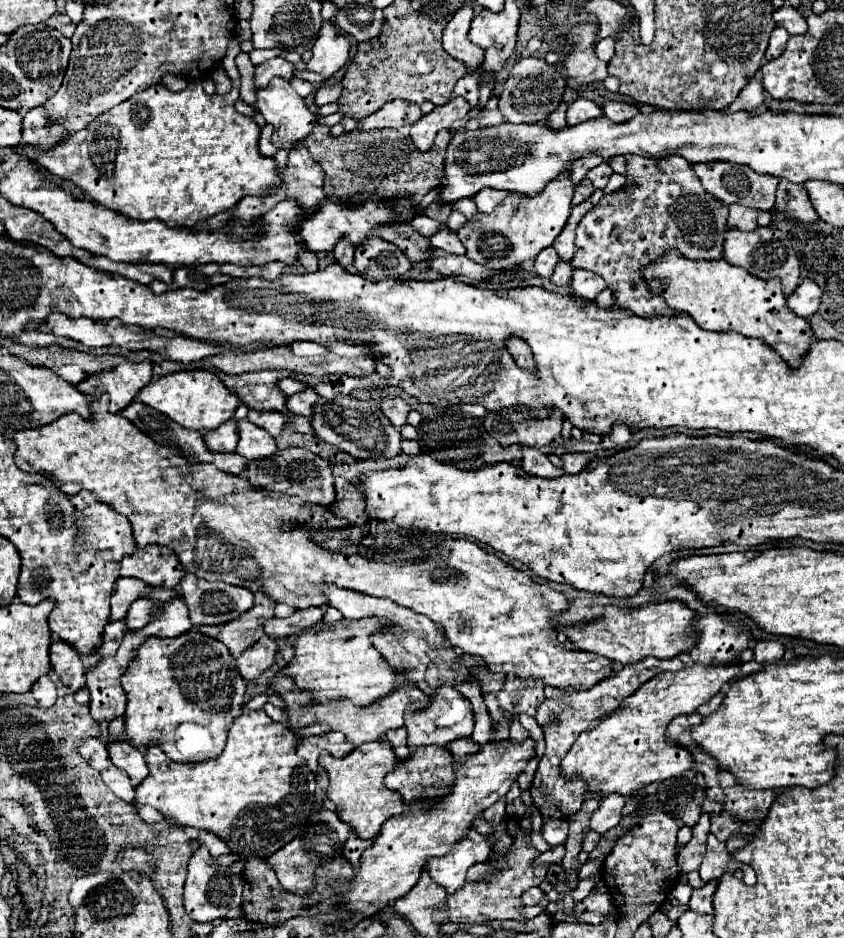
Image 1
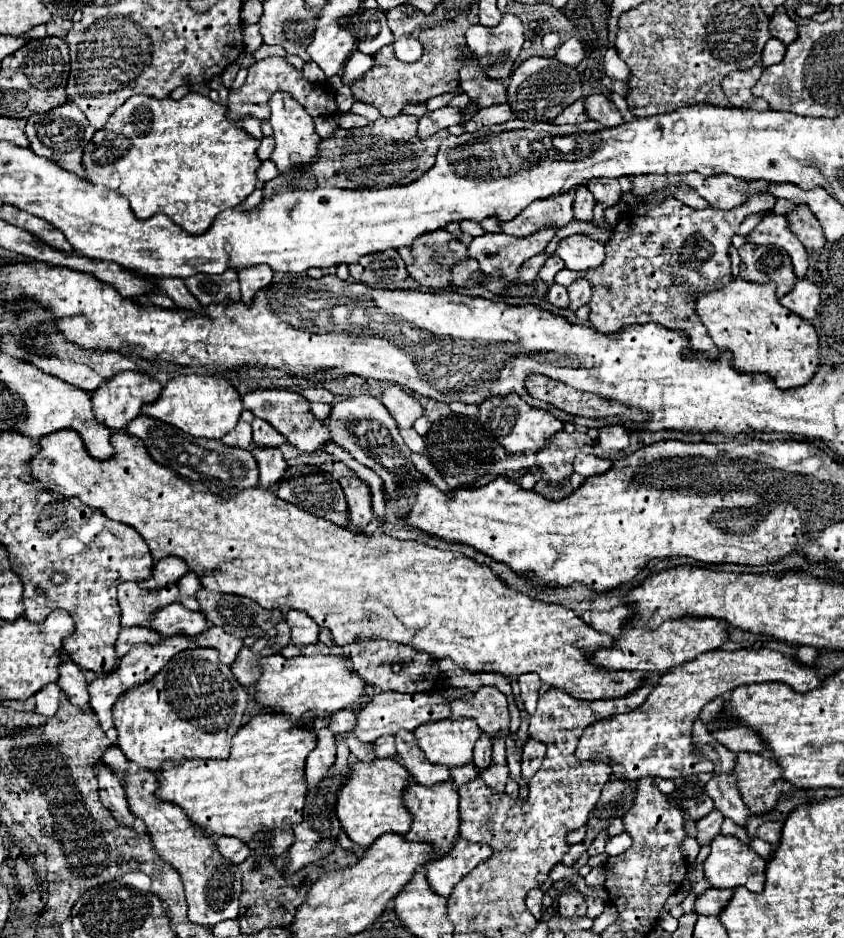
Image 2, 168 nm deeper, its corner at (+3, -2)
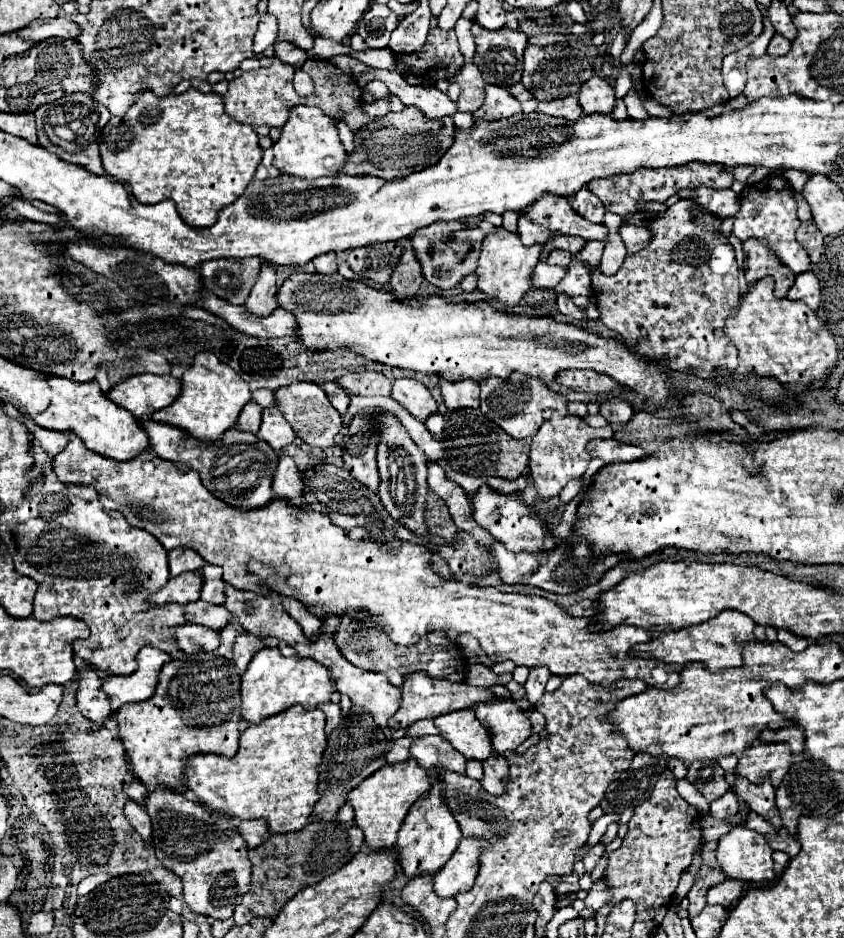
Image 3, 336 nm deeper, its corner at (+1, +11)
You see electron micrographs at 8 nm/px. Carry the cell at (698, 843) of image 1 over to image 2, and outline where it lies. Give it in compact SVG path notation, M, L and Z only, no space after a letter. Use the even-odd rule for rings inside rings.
M713 809L709 815L705 815L703 819L697 821L697 835L695 835L695 839L699 841L701 847L709 845L709 841L719 833L721 821L723 821L723 815L717 809Z

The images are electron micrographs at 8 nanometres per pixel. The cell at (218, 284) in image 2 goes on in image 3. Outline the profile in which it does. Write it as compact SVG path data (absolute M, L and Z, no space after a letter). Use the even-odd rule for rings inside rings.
M221 258L201 264L201 276L205 288L215 296L231 304L245 304L261 268L261 258Z

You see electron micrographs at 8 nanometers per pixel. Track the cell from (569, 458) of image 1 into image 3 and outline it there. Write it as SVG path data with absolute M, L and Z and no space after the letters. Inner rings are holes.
M593 440L587 444L587 452L593 458L601 458L605 464L615 464L615 462L631 462L631 460L641 460L651 456L643 446L633 446L633 444L623 444L619 440Z

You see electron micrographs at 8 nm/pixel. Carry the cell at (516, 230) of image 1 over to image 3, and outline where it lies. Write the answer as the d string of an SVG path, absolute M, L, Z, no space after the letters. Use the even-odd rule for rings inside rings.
M499 228L497 232L489 234L483 242L483 250L479 256L479 268L475 272L477 274L477 288L507 306L517 306L521 302L521 298L525 296L525 292L531 288L529 274L539 260L541 260L539 246L525 248L521 244L519 234L511 234L505 228Z

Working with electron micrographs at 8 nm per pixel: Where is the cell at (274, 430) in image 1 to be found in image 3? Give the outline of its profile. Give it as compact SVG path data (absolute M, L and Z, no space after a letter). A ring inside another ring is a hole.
M277 406L263 410L263 422L257 436L263 438L267 444L271 444L271 448L277 452L281 452L285 446L289 446L297 438L291 426L287 426L283 414L279 414Z

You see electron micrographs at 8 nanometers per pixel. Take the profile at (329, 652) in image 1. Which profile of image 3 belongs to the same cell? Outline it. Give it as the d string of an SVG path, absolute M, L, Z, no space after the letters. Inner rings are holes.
M277 648L259 650L247 666L247 672L241 676L241 720L249 724L259 724L261 720L275 716L295 704L301 704L305 710L313 710L323 702L329 702L331 692L335 690L335 682L331 682L331 672L311 658L285 658Z

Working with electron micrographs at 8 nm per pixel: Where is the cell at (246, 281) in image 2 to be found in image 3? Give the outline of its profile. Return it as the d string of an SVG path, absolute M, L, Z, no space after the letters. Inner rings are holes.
M265 264L257 284L253 286L245 308L251 310L251 314L255 316L267 316L277 308L277 284L275 284L275 268L271 264Z

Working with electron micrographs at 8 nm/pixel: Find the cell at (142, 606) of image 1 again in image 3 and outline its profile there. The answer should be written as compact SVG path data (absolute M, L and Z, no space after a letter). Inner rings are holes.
M203 600L185 604L183 610L185 610L185 618L189 624L201 624L213 630L223 630L223 626L227 626L233 618L233 614L225 606L207 604Z

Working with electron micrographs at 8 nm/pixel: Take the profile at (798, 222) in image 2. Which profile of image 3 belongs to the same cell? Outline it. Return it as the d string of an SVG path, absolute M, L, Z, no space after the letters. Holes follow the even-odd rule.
M803 222L797 228L797 242L809 254L811 264L817 264L823 254L823 234L817 230L817 226L813 222Z

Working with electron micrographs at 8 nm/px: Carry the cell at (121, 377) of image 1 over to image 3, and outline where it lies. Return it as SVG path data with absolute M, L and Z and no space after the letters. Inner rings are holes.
M139 374L127 378L125 382L119 382L109 392L109 400L141 418L151 416L155 410L171 406L171 402L179 396L179 390L181 382L173 376Z

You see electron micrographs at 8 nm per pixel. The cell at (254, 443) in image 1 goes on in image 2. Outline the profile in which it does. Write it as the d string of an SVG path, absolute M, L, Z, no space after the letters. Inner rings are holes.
M251 447L253 457L259 465L259 483L263 489L269 489L277 485L283 477L283 471L287 469L287 463L277 447Z

